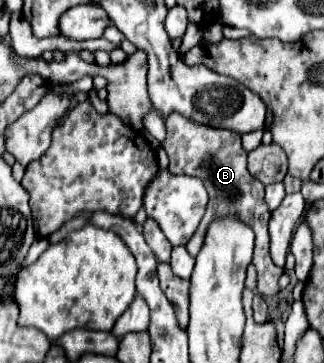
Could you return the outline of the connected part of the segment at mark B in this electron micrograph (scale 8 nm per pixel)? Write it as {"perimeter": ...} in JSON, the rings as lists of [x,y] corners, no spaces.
{"perimeter":[[[171,112],[167,116],[167,138],[163,142],[163,148],[169,154],[169,170],[173,174],[187,174],[201,178],[209,192],[209,206],[207,212],[187,242],[187,250],[191,256],[197,256],[203,240],[205,230],[215,220],[215,216],[235,216],[243,224],[247,224],[255,232],[255,252],[253,252],[253,266],[257,268],[257,290],[261,296],[275,296],[279,294],[279,276],[283,274],[283,268],[275,266],[269,256],[269,208],[265,204],[265,186],[255,180],[247,170],[247,152],[241,146],[241,134],[223,130],[223,128],[207,128],[207,124],[193,124],[193,120],[187,120],[185,116],[179,116],[177,112]]]}

